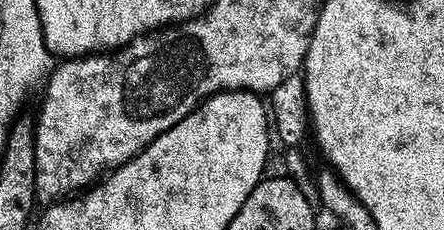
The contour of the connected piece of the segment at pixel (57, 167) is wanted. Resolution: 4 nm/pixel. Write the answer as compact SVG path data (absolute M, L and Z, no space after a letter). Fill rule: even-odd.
M86 57L62 65L54 68L46 84L39 136L33 139L35 193L40 200L51 199L47 201L62 200L98 184L101 177L130 162L145 147L145 136L131 119L123 119L123 107L119 107L119 67L91 63Z

